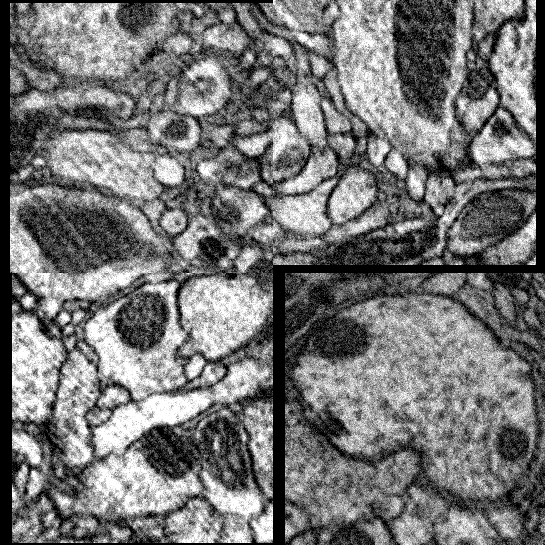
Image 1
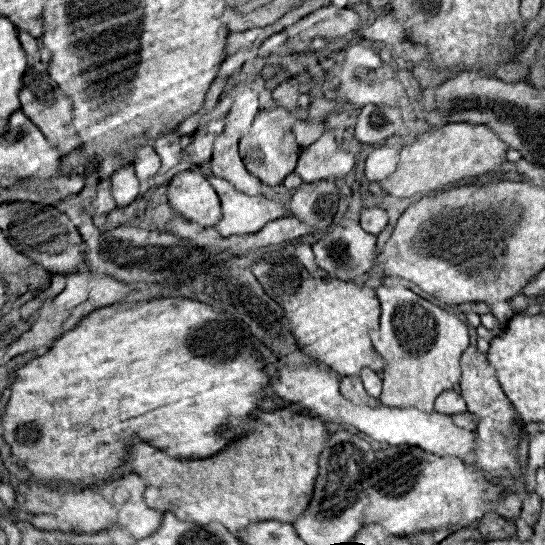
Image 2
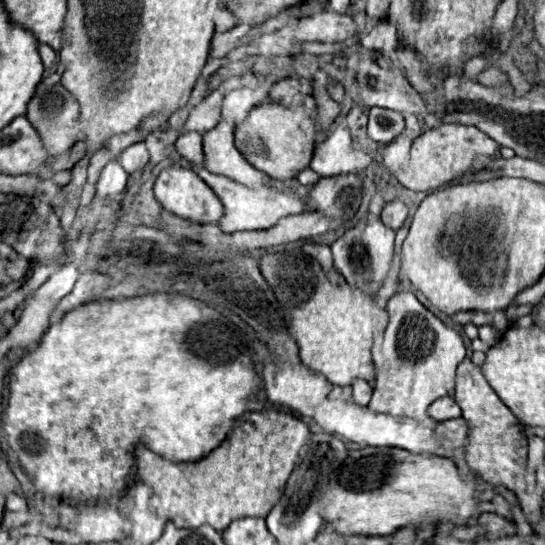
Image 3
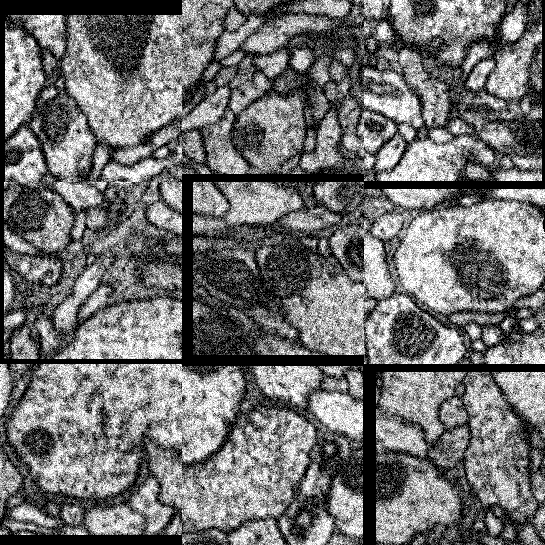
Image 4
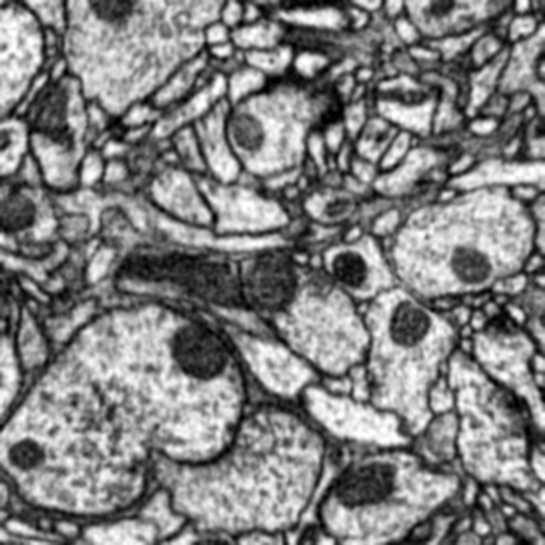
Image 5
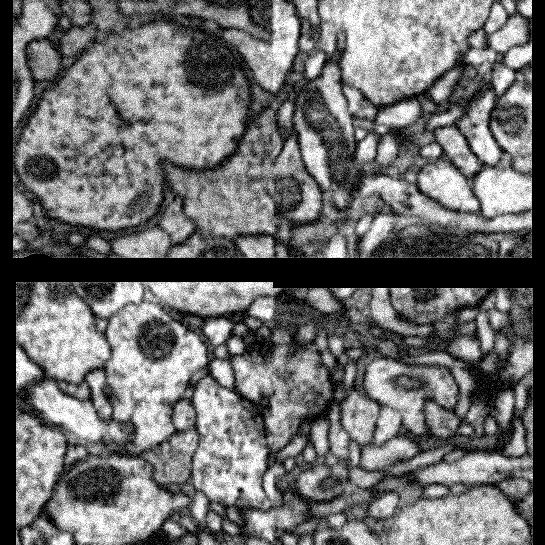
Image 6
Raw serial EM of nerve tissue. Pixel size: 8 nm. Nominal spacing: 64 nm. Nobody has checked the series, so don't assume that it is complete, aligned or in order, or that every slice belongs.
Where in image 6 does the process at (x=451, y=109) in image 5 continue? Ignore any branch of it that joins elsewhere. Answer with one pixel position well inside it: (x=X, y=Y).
(x=444, y=425)

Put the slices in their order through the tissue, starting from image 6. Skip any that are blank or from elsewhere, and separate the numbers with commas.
6, 5, 4, 3, 2, 1

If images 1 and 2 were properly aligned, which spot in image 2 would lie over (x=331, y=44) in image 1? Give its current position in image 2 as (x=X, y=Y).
(x=221, y=42)

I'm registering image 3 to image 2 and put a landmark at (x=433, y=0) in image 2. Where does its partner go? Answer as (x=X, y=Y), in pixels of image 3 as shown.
(x=421, y=7)

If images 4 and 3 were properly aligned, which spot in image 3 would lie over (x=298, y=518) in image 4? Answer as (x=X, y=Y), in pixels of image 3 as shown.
(x=284, y=518)

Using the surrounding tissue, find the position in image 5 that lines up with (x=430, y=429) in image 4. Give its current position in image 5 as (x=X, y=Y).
(x=421, y=418)

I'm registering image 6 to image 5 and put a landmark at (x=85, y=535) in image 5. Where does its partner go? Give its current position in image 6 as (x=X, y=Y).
(x=106, y=246)

